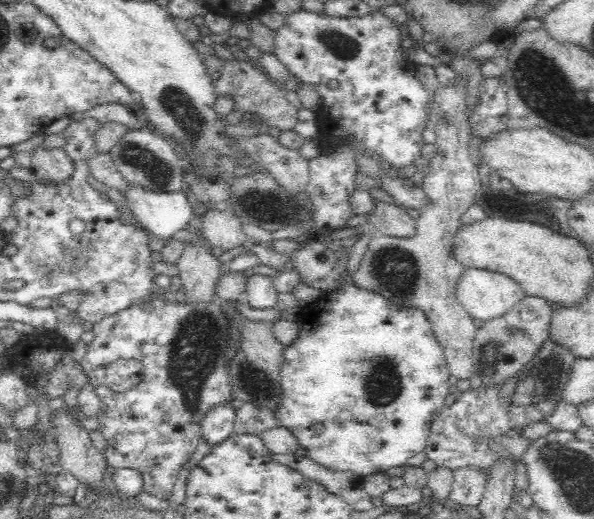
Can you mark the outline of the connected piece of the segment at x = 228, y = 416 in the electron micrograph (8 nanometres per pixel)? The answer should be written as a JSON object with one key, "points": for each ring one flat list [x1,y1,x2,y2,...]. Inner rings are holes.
{"points":[[231,400,210,408,201,421,203,439,212,445,226,440,233,434,236,414,236,408,232,406]]}

